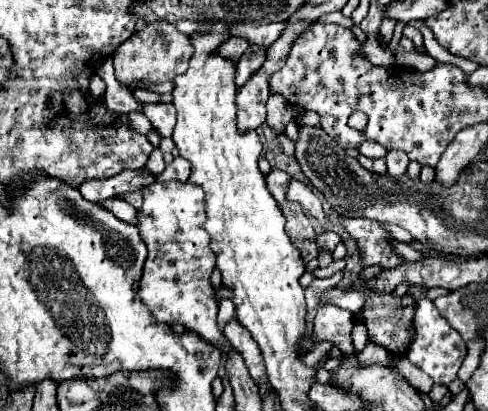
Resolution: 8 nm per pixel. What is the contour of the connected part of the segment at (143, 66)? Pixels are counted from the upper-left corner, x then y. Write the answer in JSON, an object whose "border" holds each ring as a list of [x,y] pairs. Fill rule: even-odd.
{"border":[[[158,21],[152,25],[138,27],[138,31],[116,49],[112,61],[114,61],[116,79],[122,87],[144,89],[152,83],[172,81],[176,75],[186,73],[190,57],[192,57],[192,43],[188,41],[188,35],[180,33],[170,23]]]}

